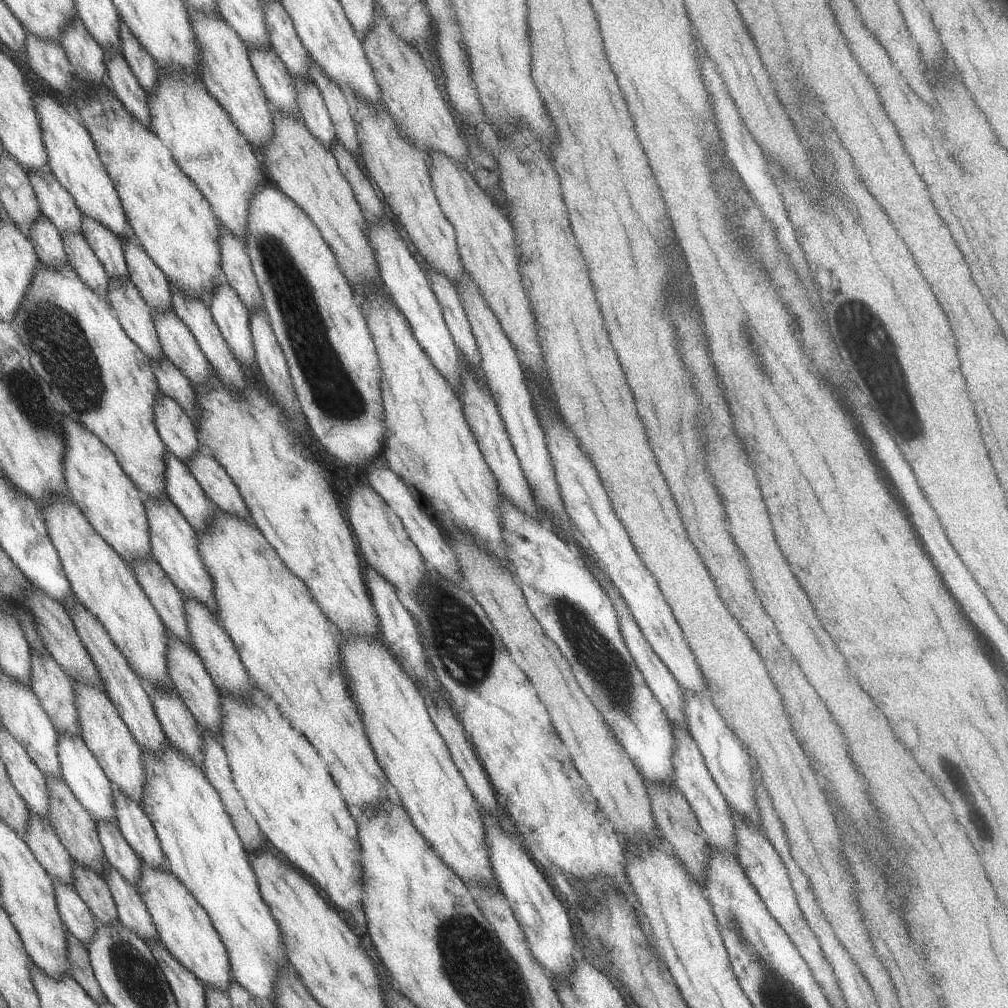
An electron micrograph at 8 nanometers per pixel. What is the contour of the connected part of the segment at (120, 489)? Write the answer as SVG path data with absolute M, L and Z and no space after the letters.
M64 420L67 449L63 458L65 487L71 501L82 511L91 527L130 566L137 560L152 559L144 495L118 464L114 453L87 428Z

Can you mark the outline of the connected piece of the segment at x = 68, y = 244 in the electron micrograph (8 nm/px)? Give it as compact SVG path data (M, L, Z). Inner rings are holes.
M66 233L63 238L64 250L67 256L67 263L77 272L84 284L87 284L93 291L96 291L103 299L107 298L107 284L109 274L104 270L102 263L88 242L80 233Z

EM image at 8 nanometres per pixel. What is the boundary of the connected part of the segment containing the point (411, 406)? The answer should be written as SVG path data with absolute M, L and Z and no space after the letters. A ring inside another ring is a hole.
M368 291L363 296L361 309L381 366L380 390L382 390L383 417L387 432L381 452L382 459L392 472L400 475L410 490L418 490L422 502L430 506L428 514L438 516L444 528L462 530L463 535L474 538L480 548L488 551L497 563L509 570L511 564L507 559L506 546L501 537L500 492L498 492L495 476L484 460L477 440L466 422L462 403L455 388L451 387L422 350L406 318L391 301L388 293Z

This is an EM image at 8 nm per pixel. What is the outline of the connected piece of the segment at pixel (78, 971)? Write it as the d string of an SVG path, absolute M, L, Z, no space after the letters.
M66 930L65 935L67 942L67 964L69 965L67 972L99 1006L99 1002L104 1001L105 998L98 981L95 979L87 948L70 931Z

